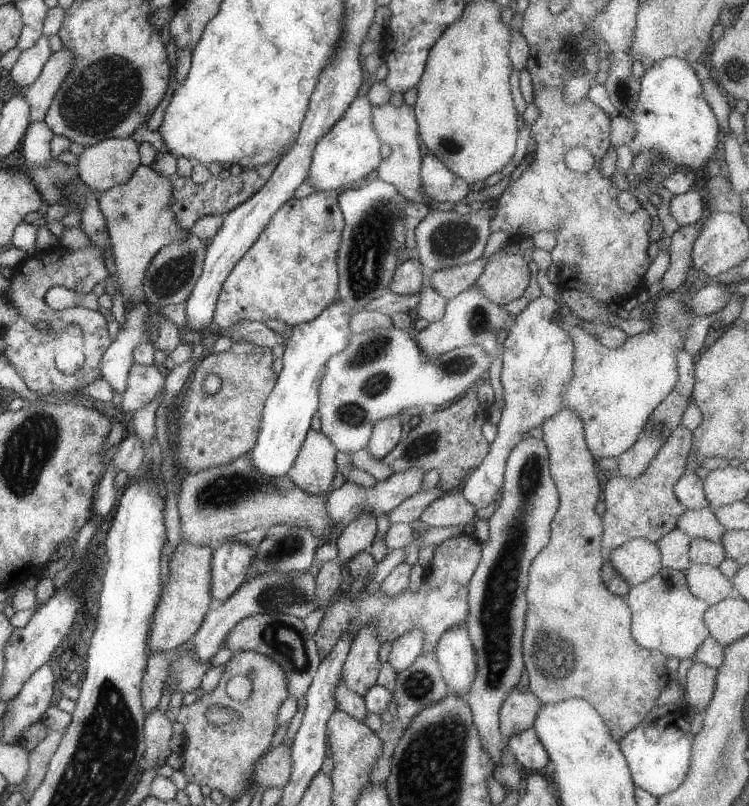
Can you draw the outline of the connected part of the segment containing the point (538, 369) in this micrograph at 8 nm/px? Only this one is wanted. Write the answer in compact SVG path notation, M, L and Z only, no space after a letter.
M540 295L535 300L529 301L527 306L521 310L521 313L510 318L509 323L505 326L507 336L505 336L505 340L501 341L499 347L499 353L502 358L500 382L504 392L501 418L496 424L495 438L488 444L487 454L479 463L479 466L466 477L465 482L463 482L463 488L461 488L463 498L477 509L487 506L497 498L497 492L502 488L502 476L506 458L513 446L523 437L529 435L531 428L539 427L543 420L551 418L551 416L562 410L559 392L561 392L563 384L571 378L573 344L571 344L571 340L567 336L565 327L559 321L558 316L561 312L562 309L556 300Z

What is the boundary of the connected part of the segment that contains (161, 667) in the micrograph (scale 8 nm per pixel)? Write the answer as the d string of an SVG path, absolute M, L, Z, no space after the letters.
M153 652L148 656L143 676L141 676L141 710L147 716L153 708L156 708L161 694L161 684L169 672L169 664L174 652Z

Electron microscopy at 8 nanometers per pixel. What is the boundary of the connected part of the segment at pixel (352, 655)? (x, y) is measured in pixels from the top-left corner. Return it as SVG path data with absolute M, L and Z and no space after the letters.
M365 626L355 634L341 667L341 682L359 696L363 696L371 686L378 683L376 678L379 674L379 642L375 634L377 632L373 626Z

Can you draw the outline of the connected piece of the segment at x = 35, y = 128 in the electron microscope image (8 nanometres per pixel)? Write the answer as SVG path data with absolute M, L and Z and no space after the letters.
M43 121L30 122L21 144L21 153L28 165L47 166L47 162L53 160L49 148L49 140L53 136Z

